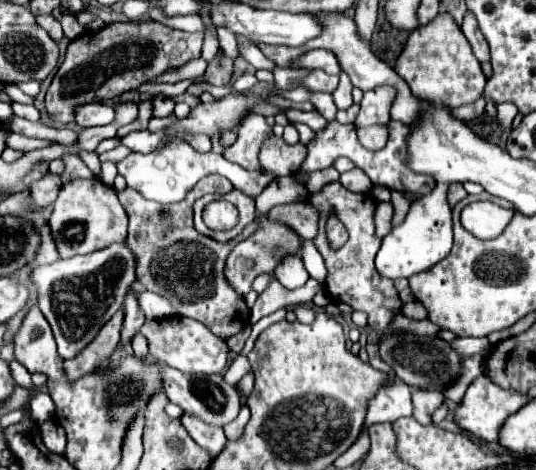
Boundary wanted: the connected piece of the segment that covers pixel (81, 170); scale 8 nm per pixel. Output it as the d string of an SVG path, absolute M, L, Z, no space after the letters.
M68 157L64 159L64 163L66 163L66 171L60 175L62 183L76 181L76 179L94 179L94 173L86 167L86 163L80 161L80 157Z

